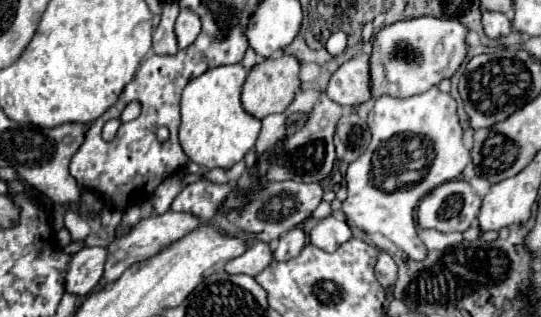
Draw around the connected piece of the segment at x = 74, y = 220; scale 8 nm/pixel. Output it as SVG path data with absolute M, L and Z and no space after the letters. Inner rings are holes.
M69 209L64 213L64 227L70 232L72 242L84 240L83 238L91 232L89 221L84 220L74 209Z

